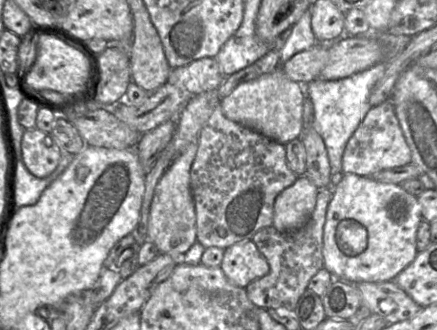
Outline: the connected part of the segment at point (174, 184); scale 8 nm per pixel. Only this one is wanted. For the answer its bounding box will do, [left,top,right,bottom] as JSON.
[147,141,198,260]

